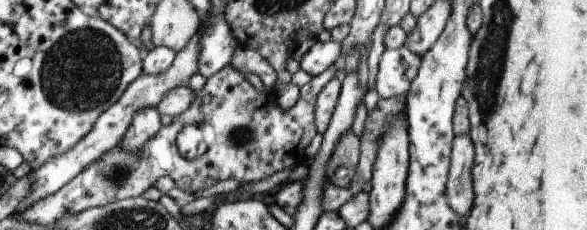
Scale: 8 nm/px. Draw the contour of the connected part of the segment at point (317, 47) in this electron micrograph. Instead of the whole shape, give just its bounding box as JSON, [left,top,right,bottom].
[300,39,342,76]

